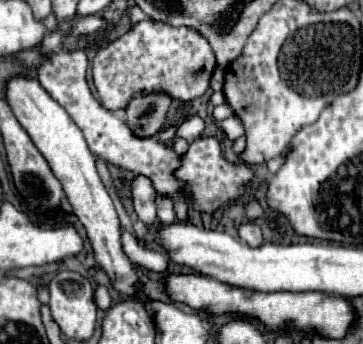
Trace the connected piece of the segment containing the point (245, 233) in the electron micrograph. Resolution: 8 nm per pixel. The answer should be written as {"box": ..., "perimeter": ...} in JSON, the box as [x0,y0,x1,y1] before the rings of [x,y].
{"box":[239,222,263,246],"perimeter":[[[247,222],[247,224],[243,224],[243,226],[239,228],[239,238],[241,238],[245,244],[249,244],[249,246],[261,246],[261,244],[263,244],[261,228],[259,228],[257,224],[251,224],[251,222]]]}

